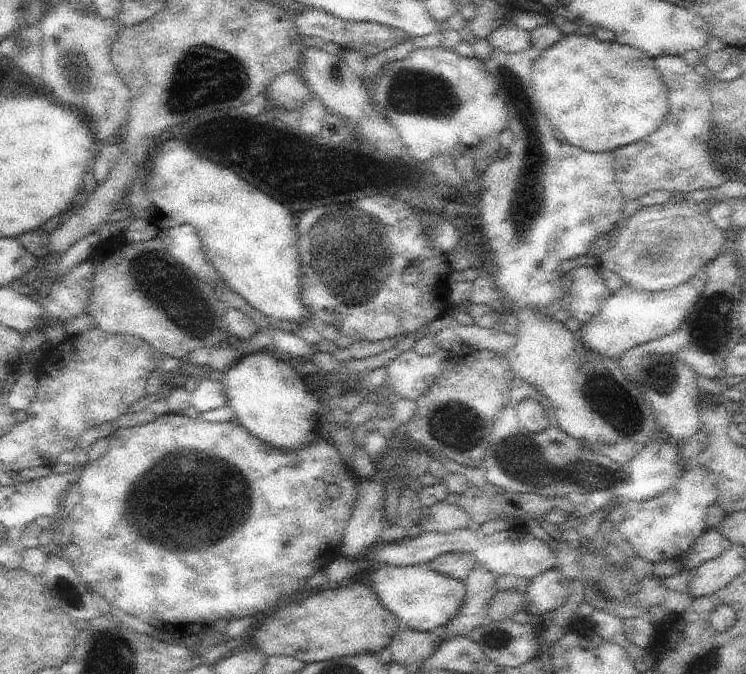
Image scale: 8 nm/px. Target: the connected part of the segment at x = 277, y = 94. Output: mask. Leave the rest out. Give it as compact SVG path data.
M286 72L273 80L269 86L270 106L301 110L302 106L313 96L305 77L294 72Z

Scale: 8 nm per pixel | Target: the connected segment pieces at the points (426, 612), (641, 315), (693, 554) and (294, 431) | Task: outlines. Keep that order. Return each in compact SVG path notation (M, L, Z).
M382 565L372 572L372 589L384 608L392 612L400 622L412 630L420 632L435 632L439 627L448 625L460 612L466 598L466 586L459 579L440 574L426 565L387 566Z
M704 266L692 280L675 288L660 292L636 290L624 285L620 290L611 292L612 296L604 304L604 308L596 314L582 330L576 332L578 338L584 340L584 346L592 348L596 354L604 358L619 360L628 350L665 338L668 334L679 330L684 324L684 318L692 312L708 282L707 266Z
M707 530L692 544L692 548L677 560L677 563L683 571L694 570L711 559L721 556L730 545L730 540L719 535L718 530Z
M263 350L244 354L222 378L228 407L236 414L239 424L262 442L282 450L300 450L300 446L316 438L318 430L322 406L310 396L298 373L300 369L295 364Z

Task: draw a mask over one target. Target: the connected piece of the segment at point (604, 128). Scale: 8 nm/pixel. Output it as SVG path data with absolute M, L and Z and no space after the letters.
M565 35L549 50L534 55L531 80L539 106L552 127L558 129L570 145L586 151L616 151L648 138L660 130L670 108L668 88L654 60L644 50L616 41L602 42L594 35Z

